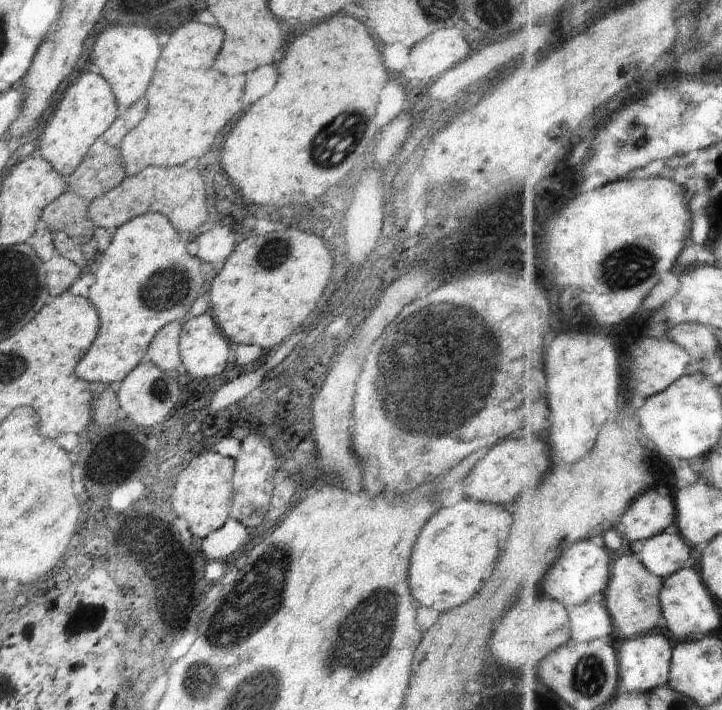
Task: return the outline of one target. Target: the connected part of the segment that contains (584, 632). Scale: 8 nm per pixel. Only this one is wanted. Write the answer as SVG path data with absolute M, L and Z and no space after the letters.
M582 604L576 606L570 614L574 622L574 640L576 642L592 642L596 638L604 638L612 634L614 620L604 604Z

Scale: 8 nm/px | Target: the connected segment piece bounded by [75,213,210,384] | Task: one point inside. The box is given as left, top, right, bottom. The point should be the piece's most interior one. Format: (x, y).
(146, 279)

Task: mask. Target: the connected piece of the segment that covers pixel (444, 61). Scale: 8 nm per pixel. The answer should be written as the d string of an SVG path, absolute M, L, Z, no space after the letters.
M438 29L411 46L409 62L402 74L408 80L436 78L448 68L458 65L466 58L466 40L460 29Z

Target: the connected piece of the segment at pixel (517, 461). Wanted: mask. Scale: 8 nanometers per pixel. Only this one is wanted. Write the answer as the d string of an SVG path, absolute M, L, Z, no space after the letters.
M504 440L498 442L488 454L474 464L470 474L462 480L462 492L466 498L476 502L506 504L512 502L522 490L540 488L546 472L550 470L550 452L542 440Z

